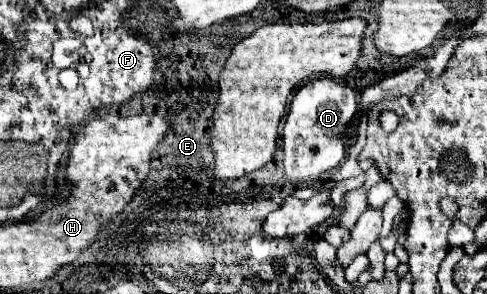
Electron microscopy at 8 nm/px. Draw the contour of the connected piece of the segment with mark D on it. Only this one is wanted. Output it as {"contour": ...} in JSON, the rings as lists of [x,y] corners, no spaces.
{"contour":[[[317,78],[301,86],[293,100],[283,126],[283,154],[285,154],[285,174],[297,184],[313,184],[323,178],[323,174],[337,166],[353,138],[349,138],[349,128],[353,128],[353,118],[359,116],[359,92],[339,84],[333,78]]]}

